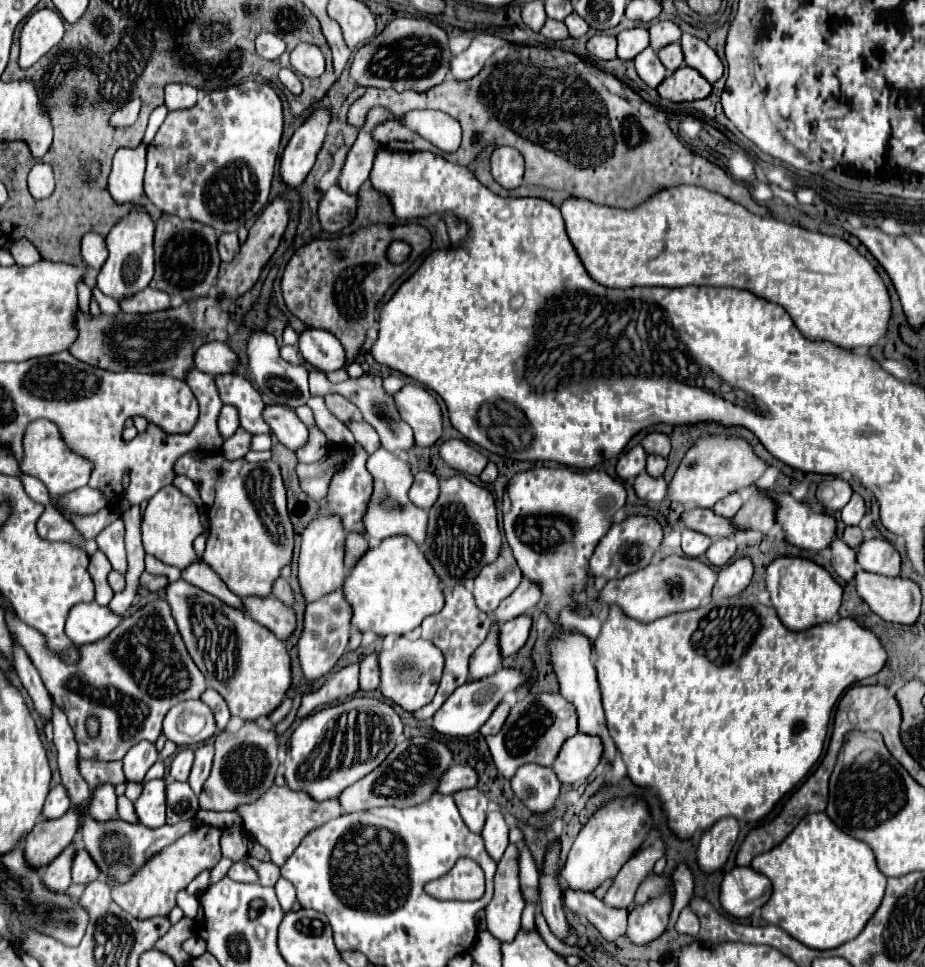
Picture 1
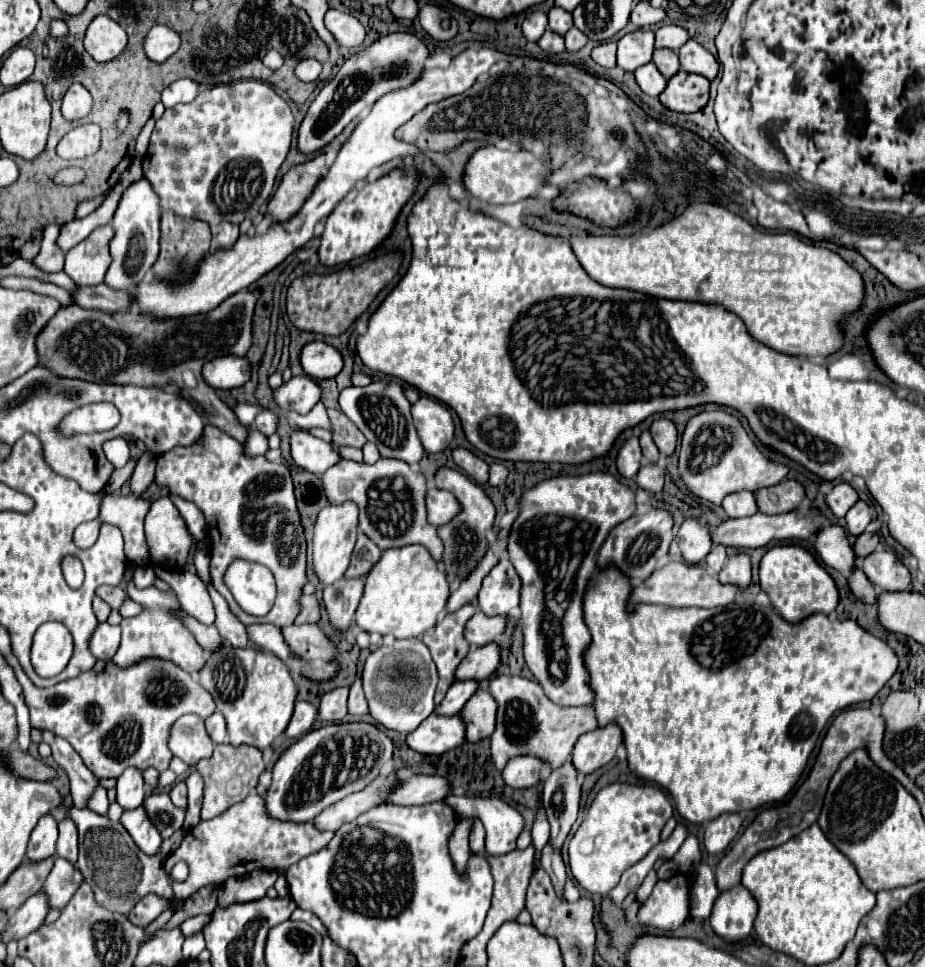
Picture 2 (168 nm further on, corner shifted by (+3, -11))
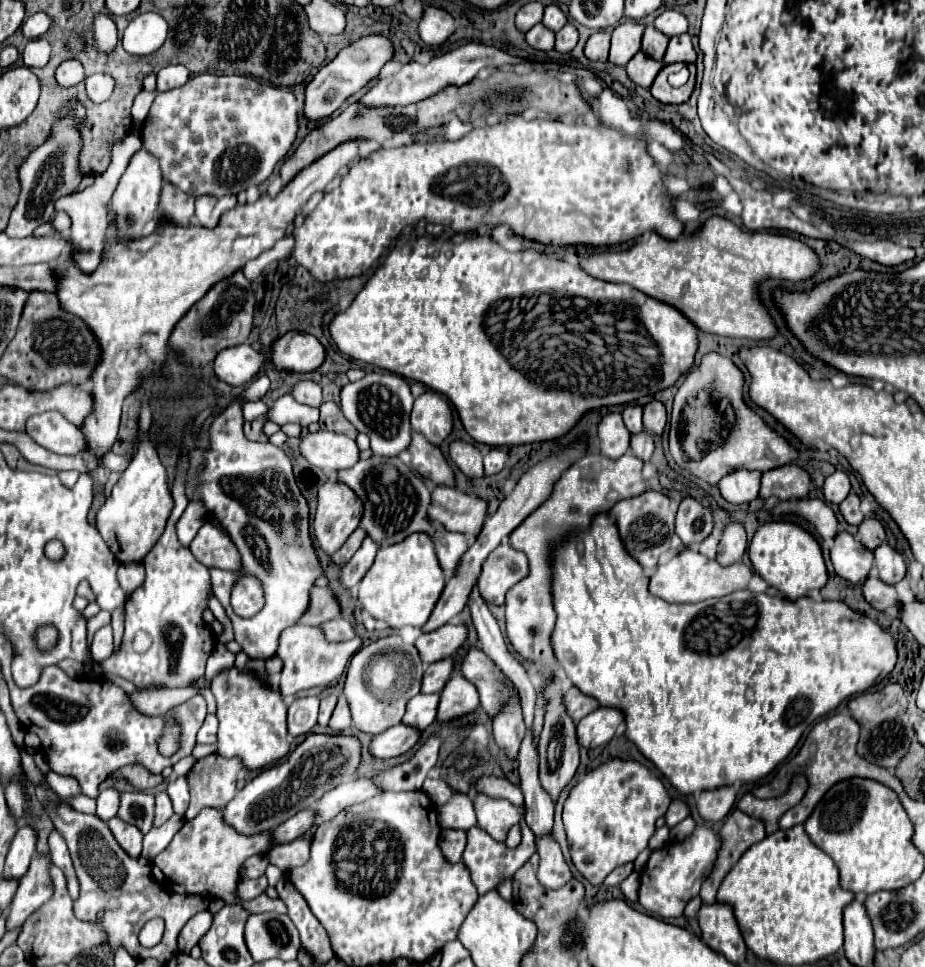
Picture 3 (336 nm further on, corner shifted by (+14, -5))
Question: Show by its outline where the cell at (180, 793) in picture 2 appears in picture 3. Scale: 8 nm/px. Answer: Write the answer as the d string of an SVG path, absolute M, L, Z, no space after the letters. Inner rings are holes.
M166 792L156 794L156 808L154 808L154 826L162 826L174 814L170 798Z

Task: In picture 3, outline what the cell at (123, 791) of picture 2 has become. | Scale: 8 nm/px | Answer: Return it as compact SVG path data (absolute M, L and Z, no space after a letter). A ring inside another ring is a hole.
M104 790L98 800L96 800L96 816L104 822L108 822L110 818L116 816L118 812L118 804L120 804L120 794L116 790Z

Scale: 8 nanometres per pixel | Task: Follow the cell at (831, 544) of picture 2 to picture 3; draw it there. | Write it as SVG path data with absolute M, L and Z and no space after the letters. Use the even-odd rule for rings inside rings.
M840 532L834 538L834 546L830 548L830 558L832 558L836 574L854 584L864 582L874 566L872 550L862 546L848 532Z

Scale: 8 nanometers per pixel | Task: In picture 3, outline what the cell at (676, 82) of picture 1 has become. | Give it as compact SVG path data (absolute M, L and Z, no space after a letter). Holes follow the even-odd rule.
M668 64L658 72L654 84L650 86L650 92L652 92L652 96L656 100L660 100L664 104L682 104L682 102L686 102L690 98L692 90L694 90L694 82L696 82L696 68L694 68L694 64L684 64L684 66L688 66L688 70L690 70L690 80L680 88L670 86L666 78L668 78L670 72L680 70L682 64Z

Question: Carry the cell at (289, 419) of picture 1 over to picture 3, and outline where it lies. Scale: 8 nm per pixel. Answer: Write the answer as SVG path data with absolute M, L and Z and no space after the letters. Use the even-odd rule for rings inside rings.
M316 432L308 434L300 442L302 456L324 472L338 472L342 468L352 468L360 460L360 450L356 442L348 436L336 432Z

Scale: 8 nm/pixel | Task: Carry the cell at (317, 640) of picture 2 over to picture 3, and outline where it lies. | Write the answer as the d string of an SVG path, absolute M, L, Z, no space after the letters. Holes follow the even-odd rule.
M336 618L336 620L324 622L322 628L330 642L344 642L344 640L352 640L356 636L354 626L346 618Z

